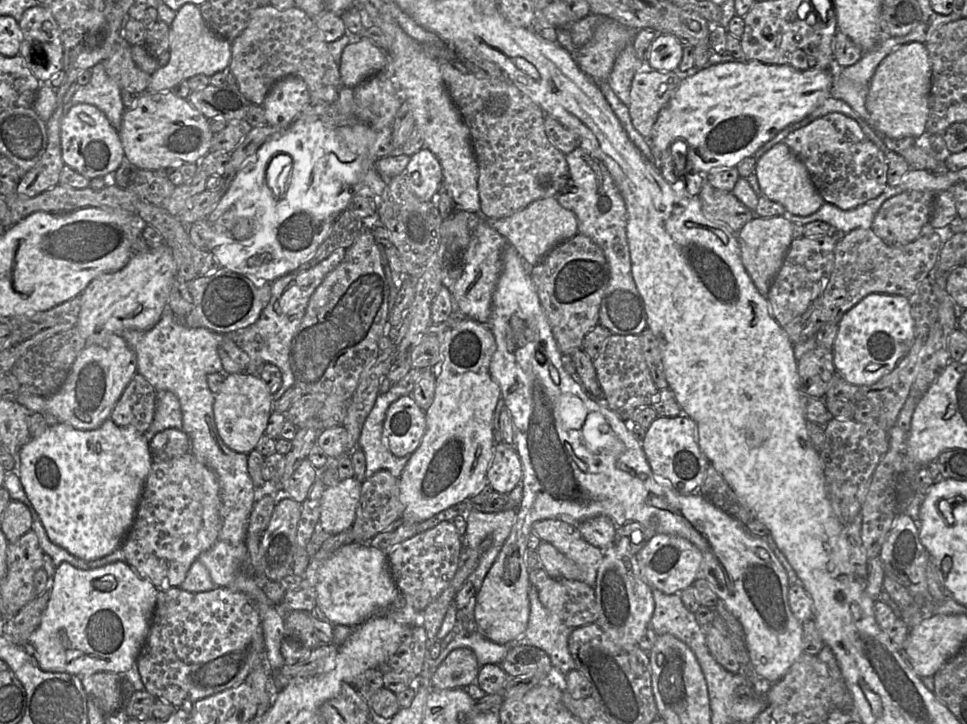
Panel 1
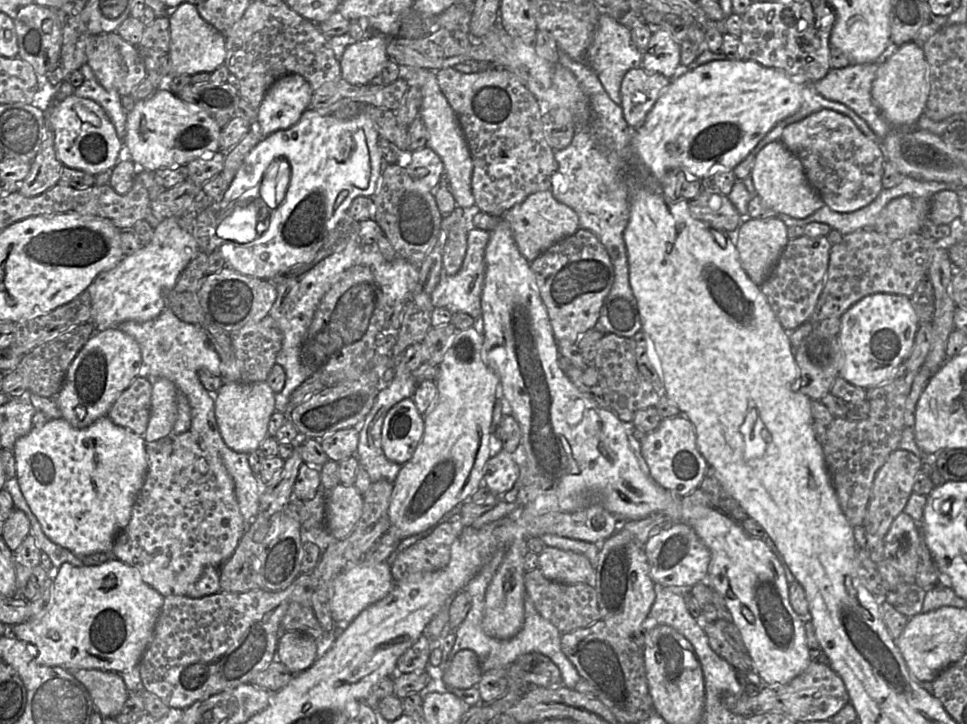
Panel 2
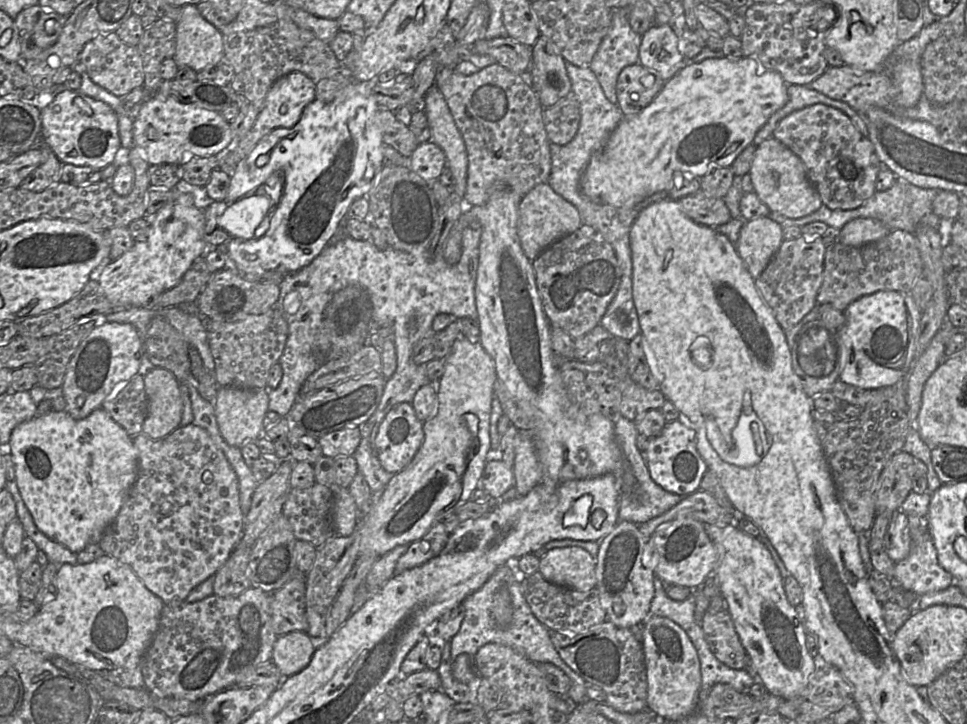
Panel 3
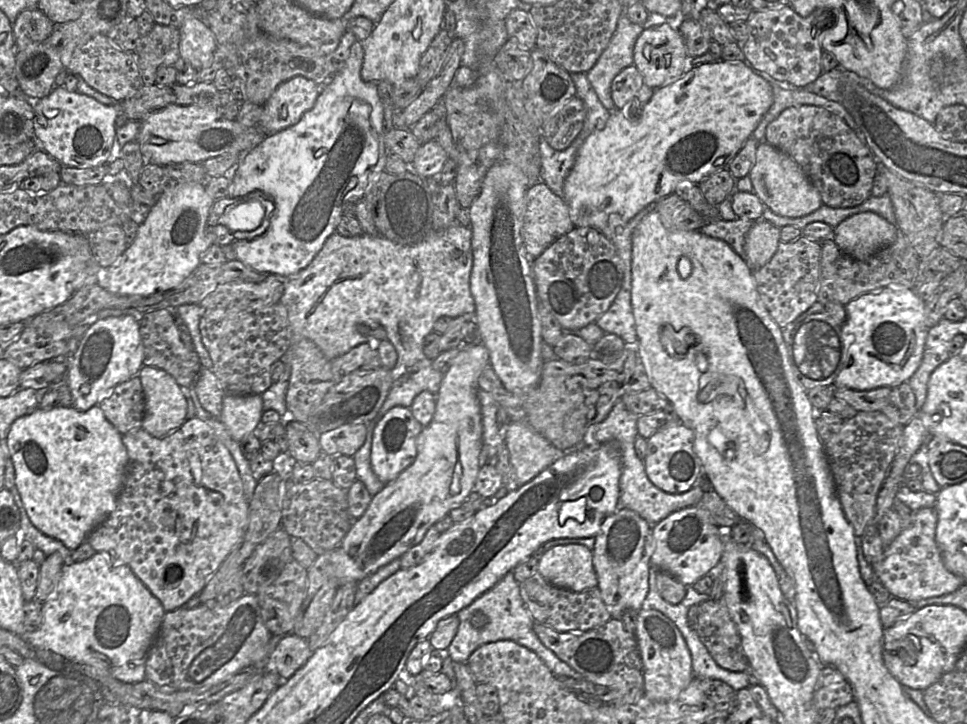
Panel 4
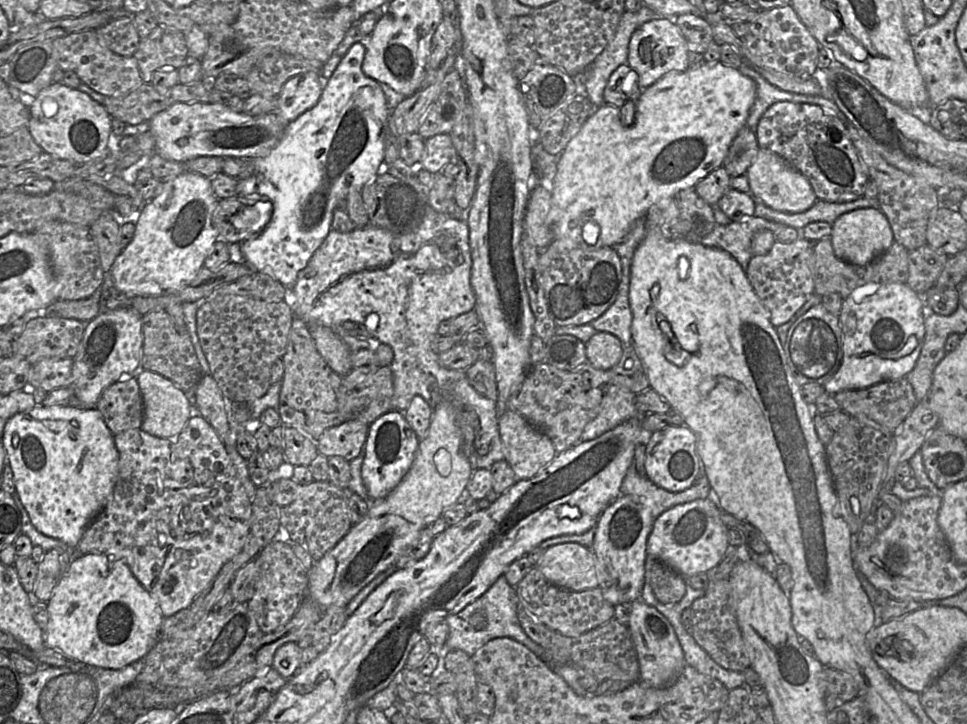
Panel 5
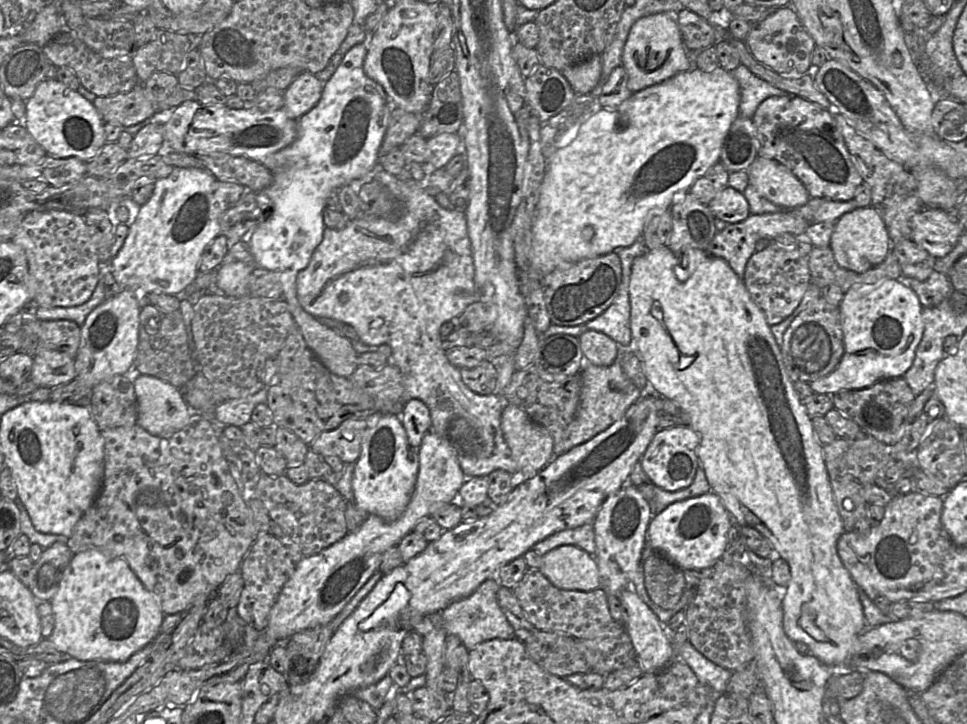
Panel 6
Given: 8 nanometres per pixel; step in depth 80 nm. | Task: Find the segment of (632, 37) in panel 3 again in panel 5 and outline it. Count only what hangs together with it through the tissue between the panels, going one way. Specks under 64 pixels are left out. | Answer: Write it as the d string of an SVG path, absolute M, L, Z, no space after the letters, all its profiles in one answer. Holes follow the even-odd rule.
M645 5L637 12L624 11L611 41L584 71L585 75L576 76L580 84L579 92L583 92L594 105L603 106L603 92L611 74L620 65L627 64L628 46L633 32L644 23L661 17Z

